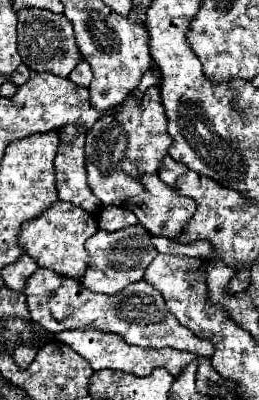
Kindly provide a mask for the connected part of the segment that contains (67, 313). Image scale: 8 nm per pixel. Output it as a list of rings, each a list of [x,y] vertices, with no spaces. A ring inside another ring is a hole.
[[[39,268],[25,282],[23,294],[27,298],[27,308],[29,308],[31,320],[35,324],[39,324],[43,330],[53,332],[53,334],[63,332],[63,330],[93,326],[99,332],[111,332],[111,334],[121,336],[131,346],[173,348],[173,350],[193,352],[203,358],[213,356],[213,344],[209,340],[201,340],[201,338],[193,336],[193,332],[185,330],[177,322],[177,318],[171,312],[167,312],[161,292],[157,292],[145,280],[133,282],[133,284],[125,286],[121,292],[105,296],[105,294],[93,294],[93,292],[85,290],[75,280],[59,276],[53,270]]]

